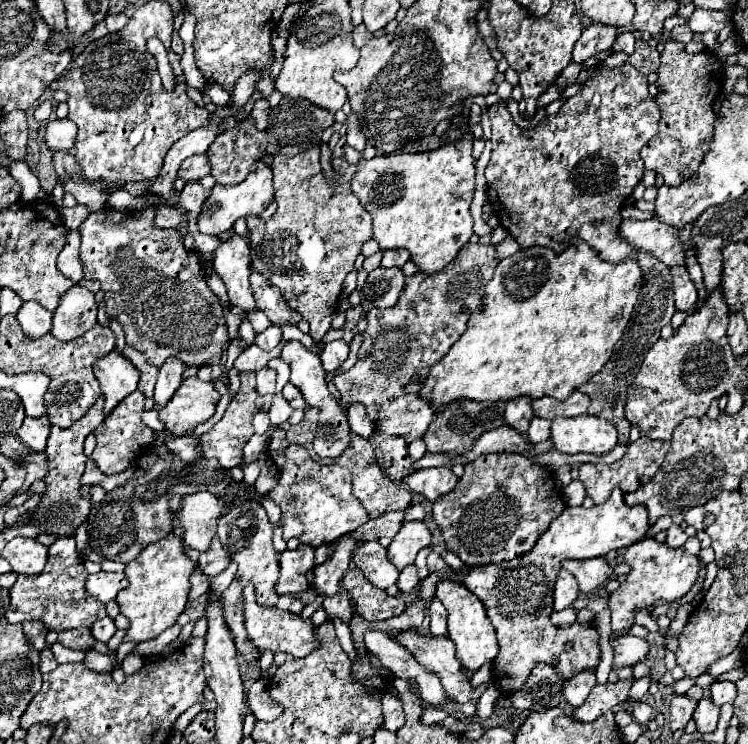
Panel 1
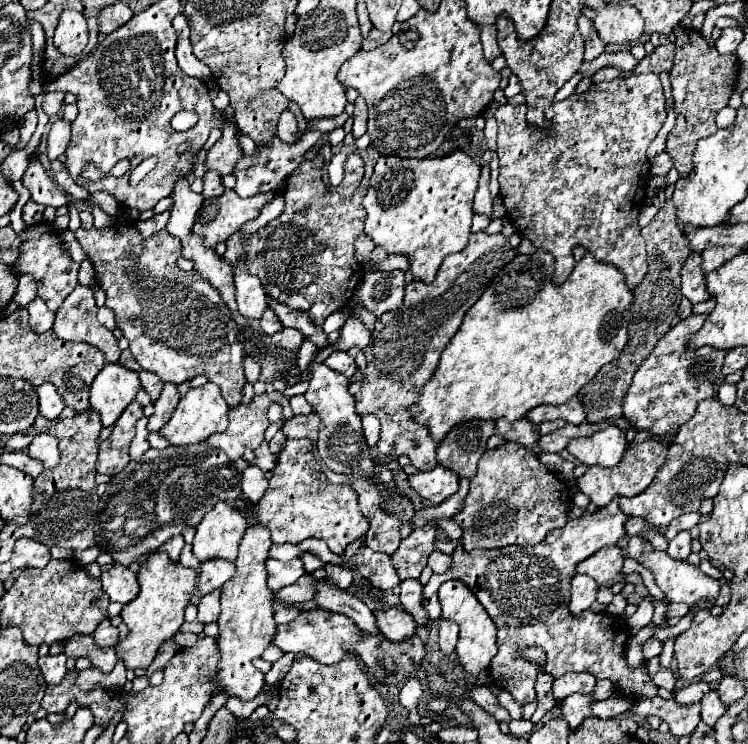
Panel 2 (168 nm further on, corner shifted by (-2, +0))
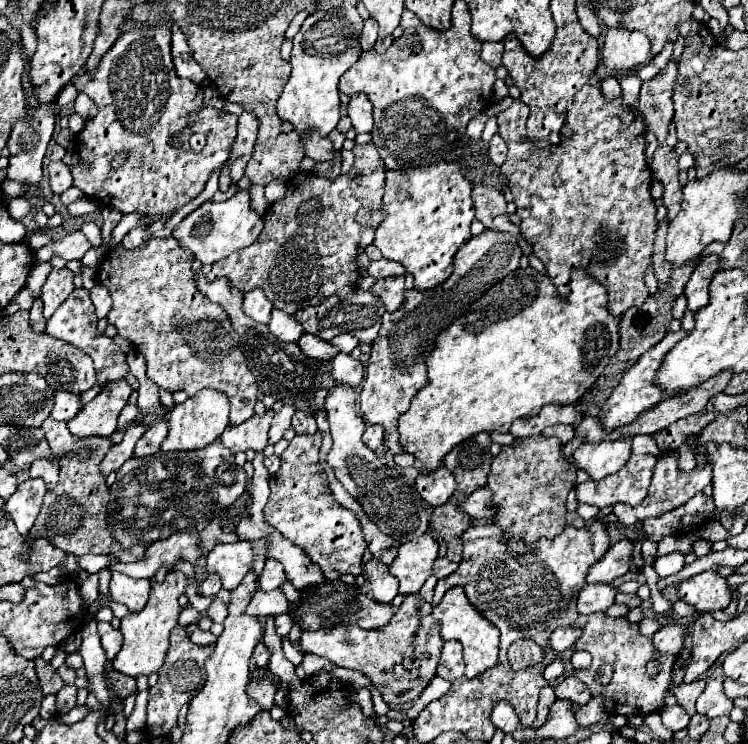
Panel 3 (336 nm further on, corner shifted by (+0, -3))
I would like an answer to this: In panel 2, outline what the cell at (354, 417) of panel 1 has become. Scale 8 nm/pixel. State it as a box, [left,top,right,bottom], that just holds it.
[363,414,379,446]

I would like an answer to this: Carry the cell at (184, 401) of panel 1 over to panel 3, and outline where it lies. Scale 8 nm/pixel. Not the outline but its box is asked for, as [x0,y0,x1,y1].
[161,389,229,451]

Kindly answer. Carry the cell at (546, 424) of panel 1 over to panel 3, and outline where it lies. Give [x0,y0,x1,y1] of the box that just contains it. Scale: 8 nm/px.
[543,425,573,443]

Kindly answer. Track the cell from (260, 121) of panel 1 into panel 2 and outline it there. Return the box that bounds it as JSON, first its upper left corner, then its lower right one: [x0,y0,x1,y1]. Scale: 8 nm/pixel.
[277,110,299,144]

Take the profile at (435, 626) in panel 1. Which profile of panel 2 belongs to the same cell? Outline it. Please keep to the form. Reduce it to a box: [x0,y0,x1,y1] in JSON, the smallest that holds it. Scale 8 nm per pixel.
[439,620,459,660]

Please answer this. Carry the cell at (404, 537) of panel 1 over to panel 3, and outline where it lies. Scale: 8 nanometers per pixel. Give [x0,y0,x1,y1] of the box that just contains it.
[391,531,439,593]

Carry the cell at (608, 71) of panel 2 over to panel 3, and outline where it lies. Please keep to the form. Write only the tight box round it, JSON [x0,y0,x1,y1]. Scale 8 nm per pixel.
[617,73,641,107]

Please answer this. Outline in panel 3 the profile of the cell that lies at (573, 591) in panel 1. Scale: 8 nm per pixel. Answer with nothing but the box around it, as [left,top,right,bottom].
[577,583,617,615]

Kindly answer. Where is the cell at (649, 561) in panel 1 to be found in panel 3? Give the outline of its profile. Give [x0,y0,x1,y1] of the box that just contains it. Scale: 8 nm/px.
[677,571,731,613]

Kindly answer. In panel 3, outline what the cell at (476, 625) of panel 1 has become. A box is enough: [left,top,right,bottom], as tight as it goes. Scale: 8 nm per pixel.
[433,587,499,679]

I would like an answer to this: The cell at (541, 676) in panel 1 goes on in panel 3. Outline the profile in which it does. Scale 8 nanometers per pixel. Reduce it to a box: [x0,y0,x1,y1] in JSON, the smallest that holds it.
[533,685,555,727]

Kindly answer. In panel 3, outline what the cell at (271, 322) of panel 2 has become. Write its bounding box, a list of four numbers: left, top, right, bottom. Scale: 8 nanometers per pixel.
[269,309,303,343]

